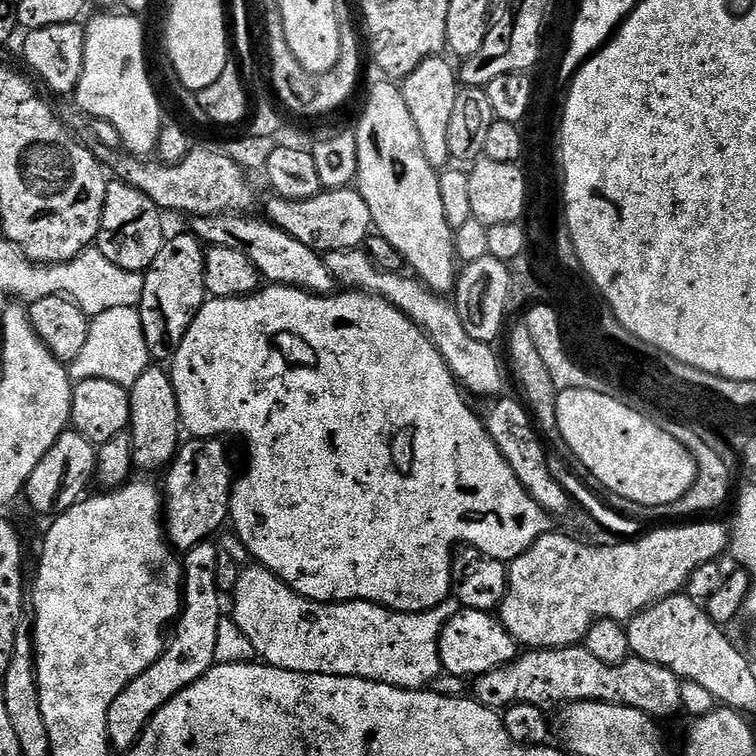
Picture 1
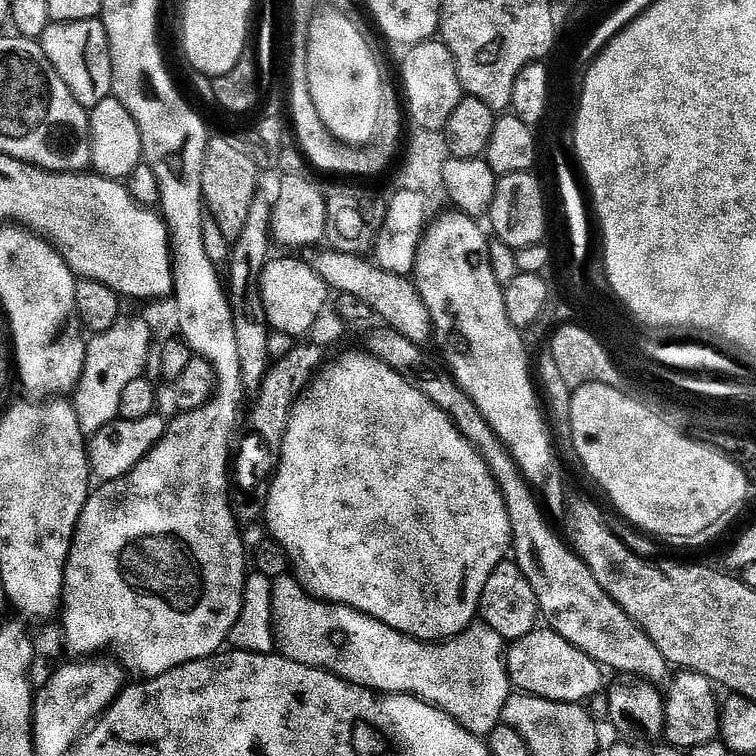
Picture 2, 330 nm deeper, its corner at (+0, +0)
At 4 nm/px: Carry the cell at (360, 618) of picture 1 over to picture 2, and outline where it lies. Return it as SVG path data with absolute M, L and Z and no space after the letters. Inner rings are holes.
M289 574L272 581L272 628L275 647L279 655L287 660L305 664L311 668L321 668L341 676L349 684L370 688L374 692L395 694L397 696L416 696L441 708L447 716L454 719L474 736L486 738L494 726L501 724L500 715L514 689L508 676L506 642L490 626L474 622L464 632L443 642L415 640L413 636L403 636L398 630L370 618L366 614L347 608L345 604L329 604L317 600Z

